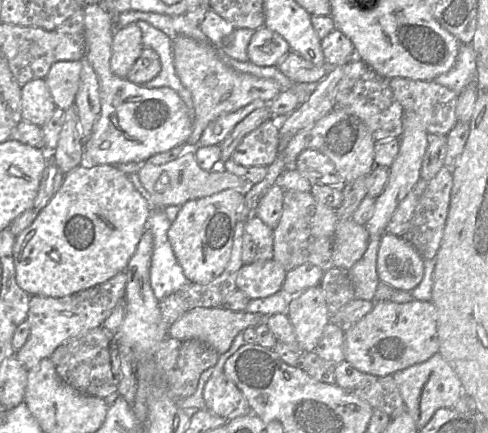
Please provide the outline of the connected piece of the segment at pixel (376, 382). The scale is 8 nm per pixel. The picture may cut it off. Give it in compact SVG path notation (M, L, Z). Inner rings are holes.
M344 360L335 367L335 384L368 402L373 409L383 410L390 417L404 409L393 375L376 376L364 373Z

